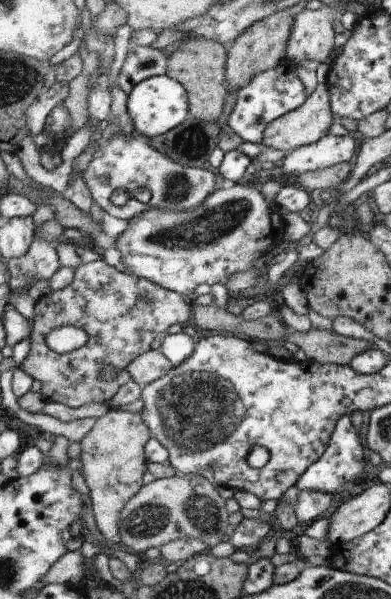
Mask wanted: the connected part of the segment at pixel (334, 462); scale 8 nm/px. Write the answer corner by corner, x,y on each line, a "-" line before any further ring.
346,416
338,423
331,444
323,456
300,478
296,485
300,490
322,490
323,492
338,493
338,491
348,490
350,483
356,481
356,477
364,471
364,465
369,463
364,461
364,445
360,443
360,435
354,429
350,417

